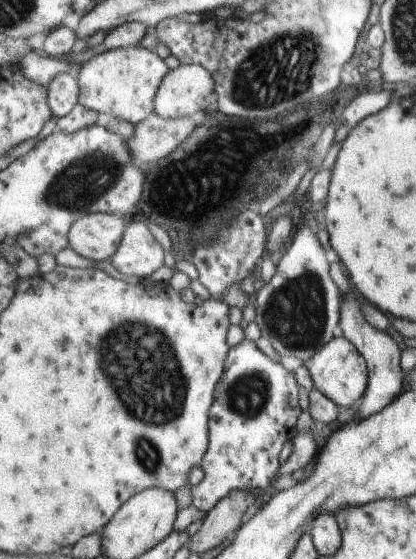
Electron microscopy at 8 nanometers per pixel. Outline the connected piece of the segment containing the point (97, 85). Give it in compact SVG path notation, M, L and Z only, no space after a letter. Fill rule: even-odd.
M139 44L108 50L81 67L78 76L81 88L79 103L97 113L109 113L112 117L137 125L155 113L159 88L171 70L153 49Z

